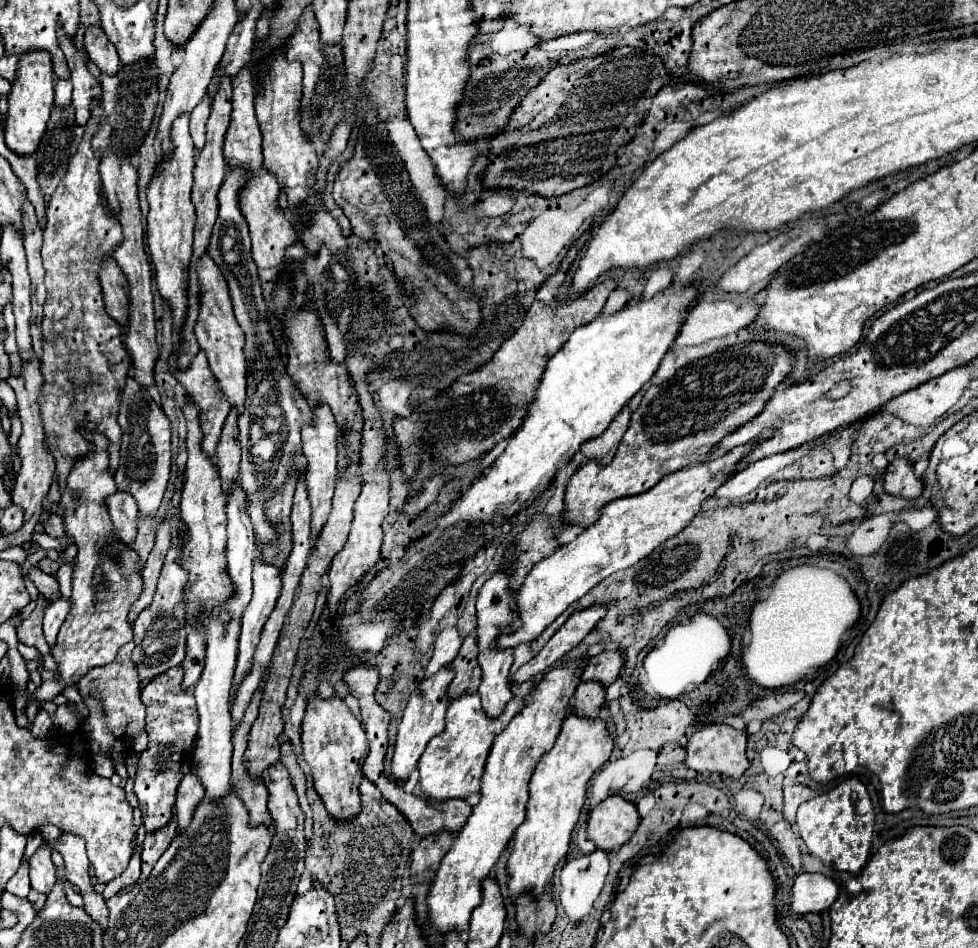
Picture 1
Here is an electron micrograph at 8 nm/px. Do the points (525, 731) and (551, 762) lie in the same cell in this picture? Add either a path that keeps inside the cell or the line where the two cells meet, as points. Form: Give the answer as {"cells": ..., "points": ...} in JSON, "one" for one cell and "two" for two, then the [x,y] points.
{"cells":"two","points":[[526,811],[528,799],[530,798],[530,779],[540,759],[554,746],[555,740],[560,734],[562,723],[569,710],[572,709]]}

